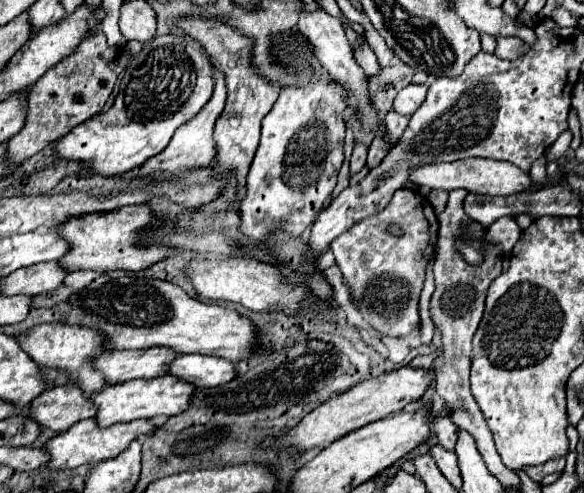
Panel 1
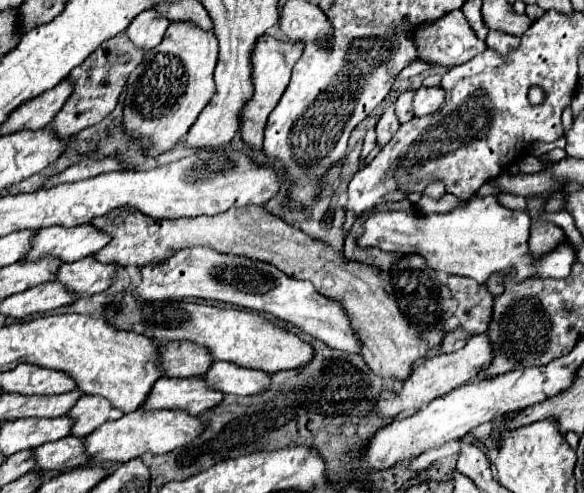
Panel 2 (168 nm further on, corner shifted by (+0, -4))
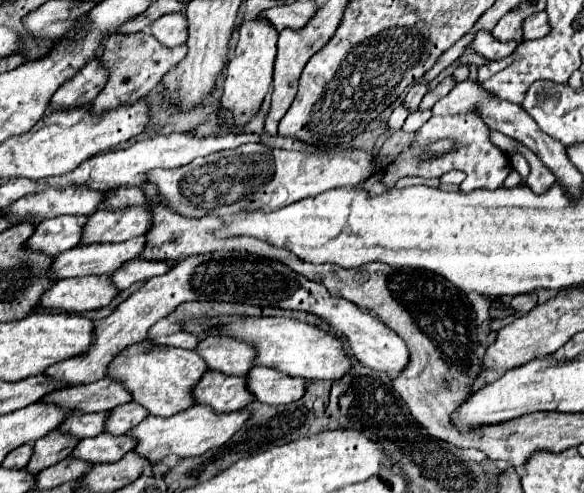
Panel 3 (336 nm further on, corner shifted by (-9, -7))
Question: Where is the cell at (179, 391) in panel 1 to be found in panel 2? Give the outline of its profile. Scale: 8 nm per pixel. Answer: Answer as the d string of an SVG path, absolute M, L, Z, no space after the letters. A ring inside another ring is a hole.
M202 376L190 378L158 378L146 396L140 410L184 410L190 416L200 416L210 406L216 406L222 400L222 392L212 390L204 384Z

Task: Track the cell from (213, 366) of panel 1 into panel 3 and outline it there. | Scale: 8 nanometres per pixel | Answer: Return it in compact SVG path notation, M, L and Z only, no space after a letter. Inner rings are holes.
M255 367L247 375L247 387L257 401L267 405L281 405L299 401L305 393L303 377L289 377L271 367Z

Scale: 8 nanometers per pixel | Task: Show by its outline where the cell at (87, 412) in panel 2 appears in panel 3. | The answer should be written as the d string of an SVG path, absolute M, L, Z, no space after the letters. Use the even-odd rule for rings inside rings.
M131 401L125 405L119 405L111 411L111 417L107 419L105 431L111 435L125 435L131 431L135 425L139 425L147 417L147 409L143 409L139 403Z

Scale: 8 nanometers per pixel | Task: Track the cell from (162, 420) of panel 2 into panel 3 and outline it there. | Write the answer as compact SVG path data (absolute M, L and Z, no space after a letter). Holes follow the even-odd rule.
M193 405L187 411L181 411L181 413L173 415L173 417L167 417L167 419L149 415L135 429L131 429L127 435L137 439L135 451L141 457L147 457L149 461L157 463L167 455L195 457L195 455L203 455L205 451L211 451L211 449L217 449L217 447L225 445L245 425L245 421L249 417L251 417L251 413L247 413L247 409L219 415L207 405Z

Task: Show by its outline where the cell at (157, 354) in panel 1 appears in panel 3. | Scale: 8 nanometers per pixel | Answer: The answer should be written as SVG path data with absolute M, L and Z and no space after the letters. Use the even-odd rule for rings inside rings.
M211 335L203 339L195 349L209 365L227 375L247 375L255 367L257 351L235 337Z

